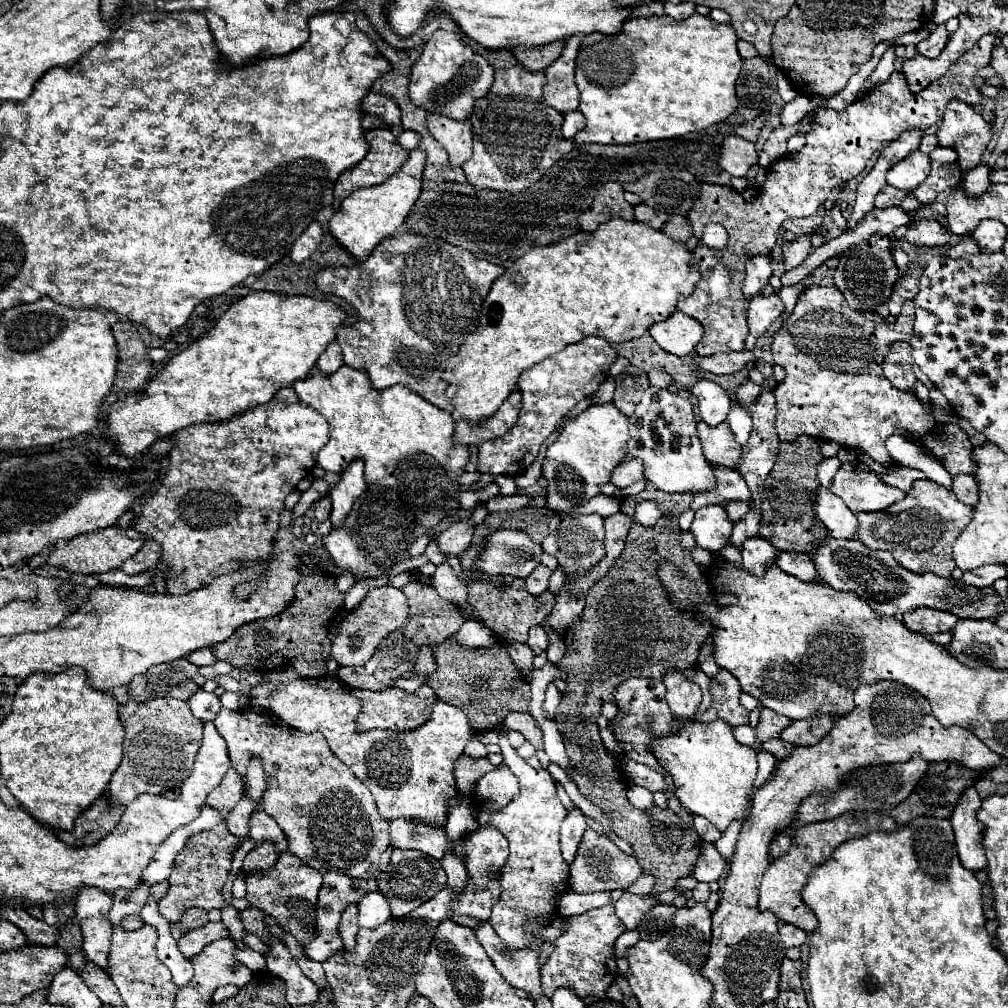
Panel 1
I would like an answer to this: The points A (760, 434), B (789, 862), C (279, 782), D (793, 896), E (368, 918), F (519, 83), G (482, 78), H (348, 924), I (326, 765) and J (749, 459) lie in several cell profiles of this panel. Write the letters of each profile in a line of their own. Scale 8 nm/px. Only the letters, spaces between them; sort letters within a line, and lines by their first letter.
A J
B D
C I
E
F
G
H

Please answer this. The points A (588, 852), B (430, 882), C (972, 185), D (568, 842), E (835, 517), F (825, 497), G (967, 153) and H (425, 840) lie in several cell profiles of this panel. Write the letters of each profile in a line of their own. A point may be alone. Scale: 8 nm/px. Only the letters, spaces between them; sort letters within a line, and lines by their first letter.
A
B
C
D
E F
G
H

